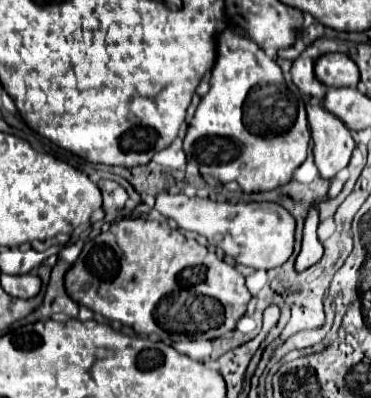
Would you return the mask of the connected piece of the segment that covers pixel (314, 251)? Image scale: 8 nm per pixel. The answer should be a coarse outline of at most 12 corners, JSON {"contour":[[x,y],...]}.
{"contour":[[319,215],[305,217],[303,247],[295,261],[297,273],[313,267],[323,255],[317,239]]}

